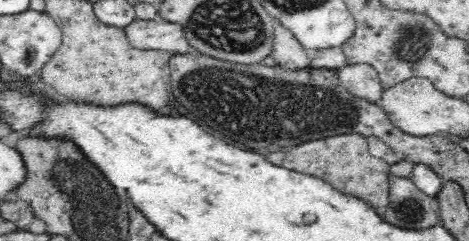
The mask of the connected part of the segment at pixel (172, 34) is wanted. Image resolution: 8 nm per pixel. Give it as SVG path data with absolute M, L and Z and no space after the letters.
M134 19L126 26L126 36L134 48L166 50L170 54L188 54L190 44L184 38L182 26L166 20Z

